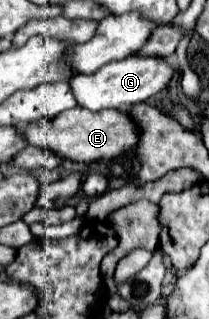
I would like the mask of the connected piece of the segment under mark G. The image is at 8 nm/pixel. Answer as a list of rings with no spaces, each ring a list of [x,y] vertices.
[[[126,57],[98,69],[94,75],[74,75],[68,83],[76,97],[76,103],[88,111],[118,109],[128,111],[132,105],[148,101],[152,95],[160,93],[172,79],[172,67],[158,57]]]

